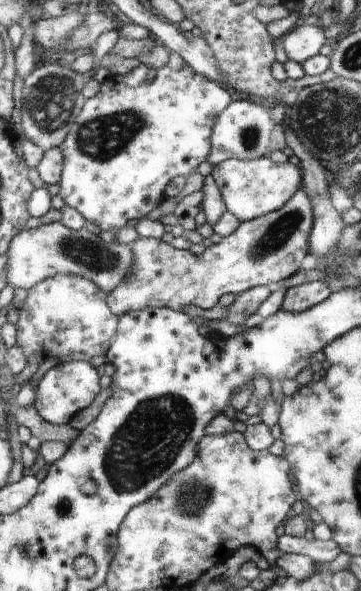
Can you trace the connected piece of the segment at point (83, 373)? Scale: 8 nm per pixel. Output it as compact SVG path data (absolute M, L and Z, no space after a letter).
M87 361L59 363L49 369L37 386L34 407L47 421L54 425L66 425L73 414L87 408L99 394L99 374Z

